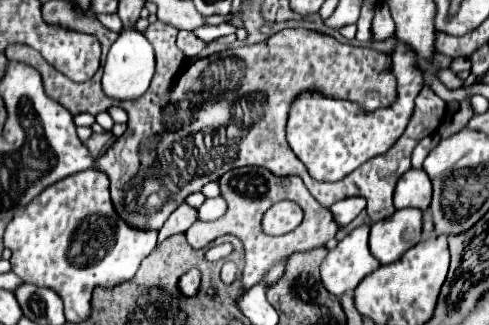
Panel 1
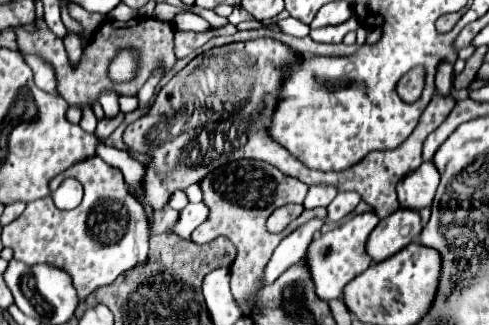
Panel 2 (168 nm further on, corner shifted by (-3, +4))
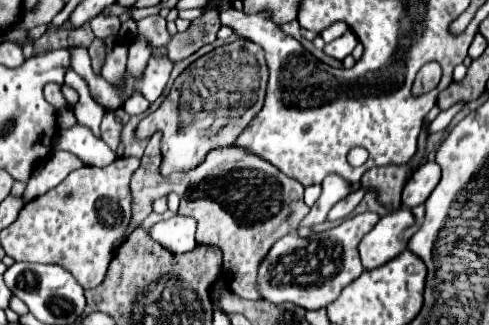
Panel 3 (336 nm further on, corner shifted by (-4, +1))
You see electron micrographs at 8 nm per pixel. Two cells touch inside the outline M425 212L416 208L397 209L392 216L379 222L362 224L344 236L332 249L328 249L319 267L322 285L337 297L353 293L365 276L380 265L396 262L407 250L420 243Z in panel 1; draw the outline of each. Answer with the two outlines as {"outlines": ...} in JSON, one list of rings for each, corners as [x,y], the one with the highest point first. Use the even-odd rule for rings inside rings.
{"outlines":[[[[416,208],[397,209],[392,216],[371,224],[369,250],[380,265],[396,262],[407,250],[420,243],[425,212]]],[[[362,224],[362,226],[354,228],[350,234],[339,240],[334,248],[328,249],[328,253],[326,253],[324,260],[320,264],[319,274],[322,285],[328,290],[329,294],[337,297],[347,293],[352,294],[365,276],[380,267],[380,262],[372,256],[369,250],[370,229],[371,225]]]]}

